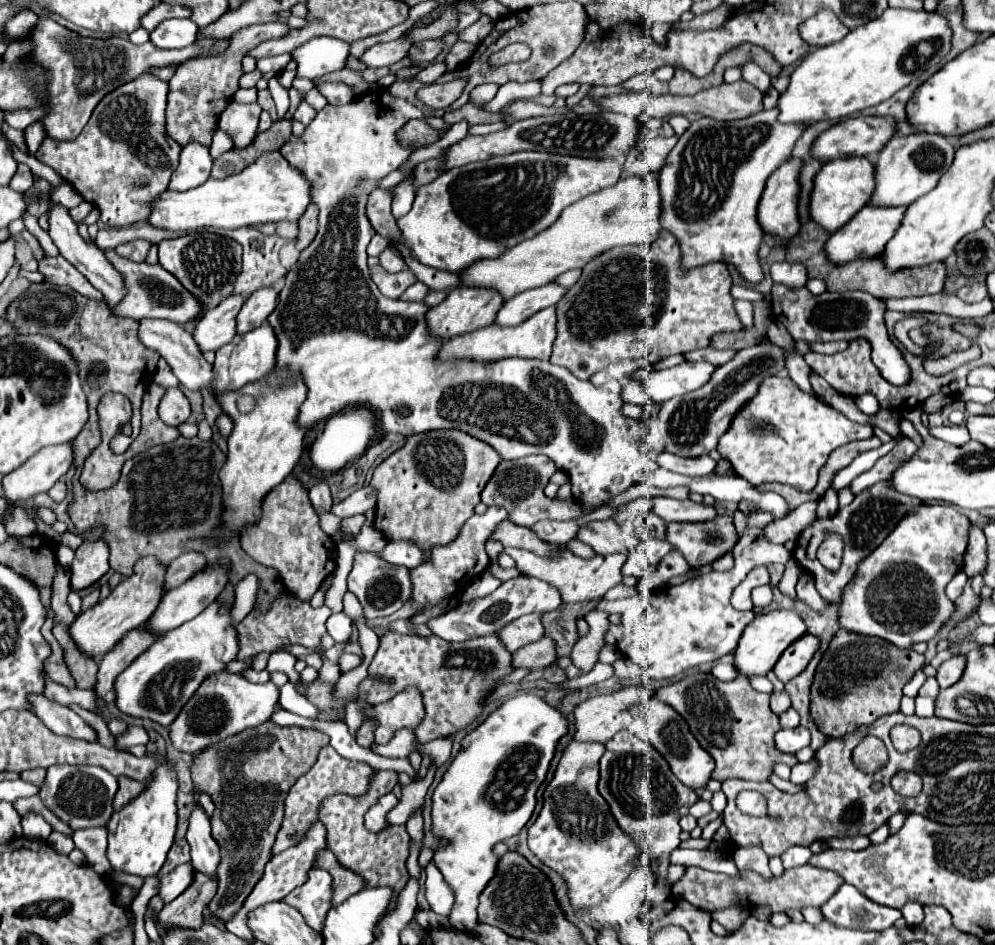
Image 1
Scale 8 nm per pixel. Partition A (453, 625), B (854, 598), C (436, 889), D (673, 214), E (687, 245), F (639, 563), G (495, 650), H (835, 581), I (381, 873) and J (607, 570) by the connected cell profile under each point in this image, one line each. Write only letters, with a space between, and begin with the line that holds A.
A
B
C
D E
F
G
H
I
J

